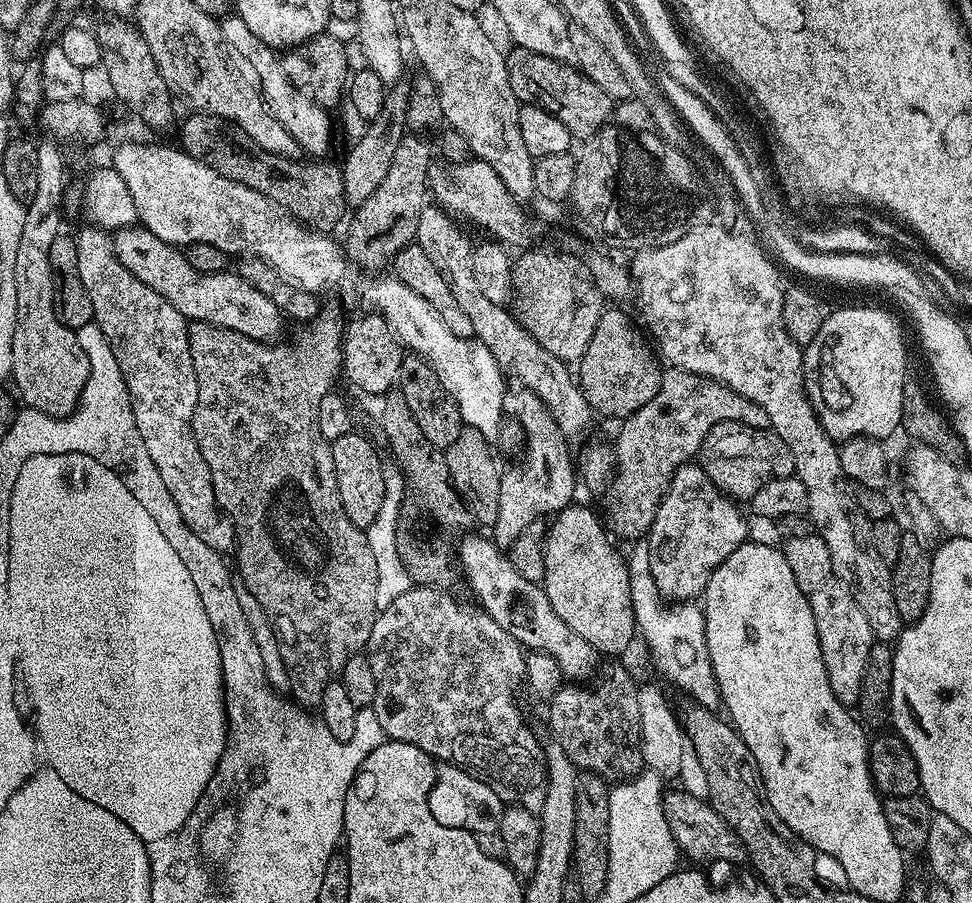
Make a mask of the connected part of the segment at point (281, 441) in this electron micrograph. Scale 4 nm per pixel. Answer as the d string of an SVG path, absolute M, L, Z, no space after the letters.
M321 311L311 317L308 324L296 336L293 344L281 342L265 342L251 340L234 330L219 328L213 324L189 323L188 341L190 342L190 358L194 362L194 374L198 378L198 402L192 411L192 433L198 442L198 450L206 462L212 475L214 498L221 512L231 520L236 528L235 571L238 578L246 586L254 598L266 610L266 618L270 618L270 626L275 630L282 650L282 662L286 662L286 674L292 683L290 696L297 705L319 705L326 686L333 683L334 677L346 666L351 656L359 656L367 649L370 630L374 626L378 609L376 607L376 583L378 570L374 566L374 554L370 550L368 533L363 528L354 526L350 518L346 518L346 510L342 510L342 498L338 494L338 478L334 474L334 454L332 445L322 434L318 426L318 406L322 406L322 398L333 391L332 384L342 372L344 362L344 330L345 321L339 320L332 312Z

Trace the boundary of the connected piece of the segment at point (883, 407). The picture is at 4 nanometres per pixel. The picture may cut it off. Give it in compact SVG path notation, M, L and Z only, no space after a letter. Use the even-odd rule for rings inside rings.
M840 308L829 311L822 330L804 349L804 388L821 426L834 441L845 442L856 437L886 441L892 431L901 427L903 384L909 379L908 352L904 349L904 332L888 312L880 308Z

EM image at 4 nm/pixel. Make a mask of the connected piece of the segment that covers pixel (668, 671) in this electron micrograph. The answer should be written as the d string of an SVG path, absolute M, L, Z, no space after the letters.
M647 543L635 545L632 553L627 553L626 563L630 574L630 596L632 609L636 619L638 636L648 643L652 651L652 660L661 674L672 684L677 684L684 692L689 692L691 699L704 708L715 709L720 704L720 691L714 678L714 670L710 666L710 656L706 650L706 628L704 626L704 610L696 602L669 602L660 595L658 586L654 586L654 574L650 574L650 558Z

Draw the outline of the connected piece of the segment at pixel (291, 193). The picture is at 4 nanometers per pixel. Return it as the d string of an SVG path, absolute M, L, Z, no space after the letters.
M193 111L185 115L182 122L188 128L179 125L180 148L217 170L218 174L258 190L258 194L270 198L279 208L285 208L301 224L307 224L313 230L332 230L328 228L334 227L340 215L346 212L344 173L339 163L327 164L324 158L289 158L270 154L237 124L205 112Z

